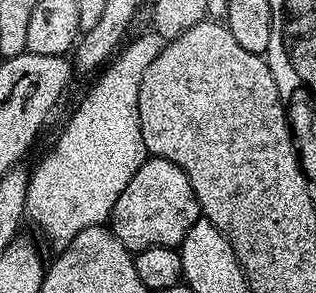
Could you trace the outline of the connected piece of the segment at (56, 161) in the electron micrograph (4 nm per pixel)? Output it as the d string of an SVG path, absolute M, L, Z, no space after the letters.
M153 32L132 38L97 75L94 87L83 96L42 163L30 170L26 218L48 241L55 242L55 247L66 246L84 228L109 223L120 192L128 188L128 180L136 176L148 157L140 132L140 80L144 80L148 64L161 52L164 41Z

